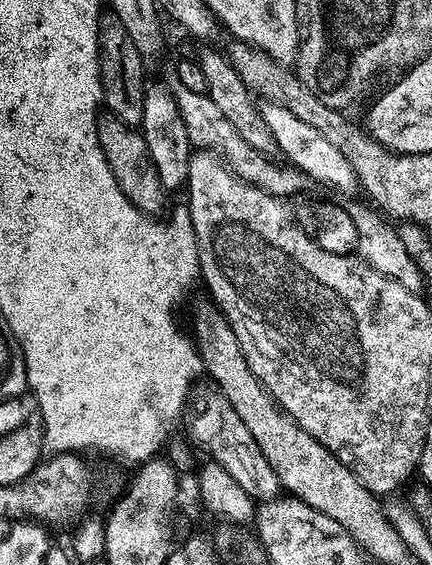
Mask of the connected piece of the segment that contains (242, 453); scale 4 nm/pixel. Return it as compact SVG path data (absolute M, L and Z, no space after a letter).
M194 388L187 402L187 417L188 413L188 436L194 446L201 445L203 452L213 456L210 457L212 464L223 467L223 471L227 471L227 475L231 475L231 479L235 479L235 483L239 483L239 487L243 487L254 502L271 501L278 496L279 482L275 471L271 471L267 459L263 459L263 451L259 451L259 443L255 443L251 431L247 431L243 419L239 419L235 407L227 403L220 389Z

